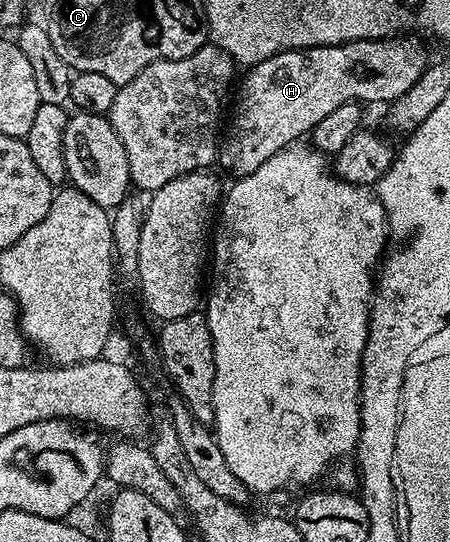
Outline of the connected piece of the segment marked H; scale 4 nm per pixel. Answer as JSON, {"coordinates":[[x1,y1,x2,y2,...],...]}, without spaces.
{"coordinates":[[409,37,287,49,250,66,239,89,231,126,226,126,219,146,218,168,232,173,232,178,244,177,257,171,265,159,273,159,273,155,306,138,337,107,350,101,381,105,395,101,417,83,429,64,422,45]]}

